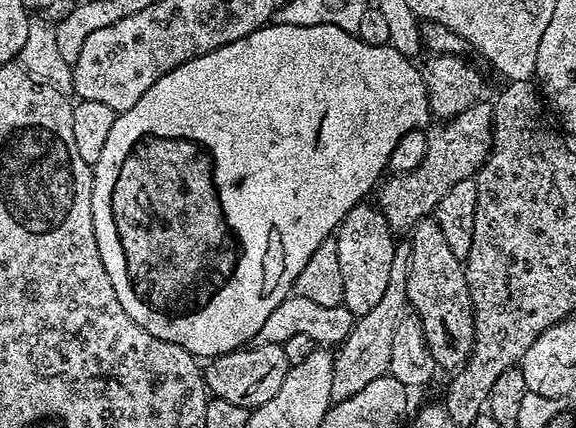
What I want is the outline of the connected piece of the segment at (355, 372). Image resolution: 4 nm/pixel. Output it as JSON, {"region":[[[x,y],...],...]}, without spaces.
{"region":[[[408,242],[398,243],[394,247],[391,278],[387,282],[383,299],[373,309],[367,310],[367,314],[356,317],[347,338],[336,349],[331,374],[331,398],[334,402],[351,398],[351,394],[359,394],[363,386],[368,386],[370,382],[375,382],[375,378],[388,373],[391,366],[391,342],[395,338],[395,326],[399,326],[409,304],[407,280],[410,254],[411,246]]]}

